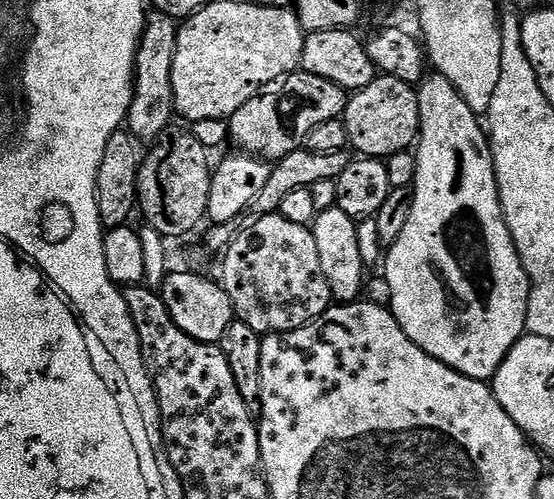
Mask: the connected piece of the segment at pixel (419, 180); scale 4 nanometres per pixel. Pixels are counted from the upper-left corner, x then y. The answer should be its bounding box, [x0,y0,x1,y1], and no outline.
[382,71,532,382]

